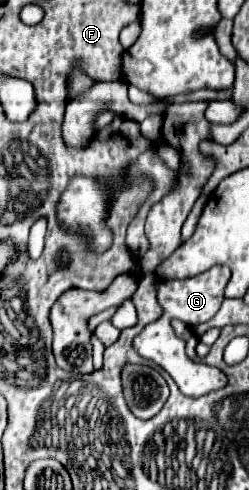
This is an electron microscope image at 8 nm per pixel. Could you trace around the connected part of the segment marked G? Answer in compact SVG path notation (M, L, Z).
M217 266L217 270L207 270L203 274L197 274L193 278L187 278L187 280L177 280L177 282L161 282L159 288L157 288L157 298L163 306L163 312L165 316L169 318L177 318L181 322L185 322L187 326L197 326L197 324L203 324L203 322L209 322L221 302L223 302L223 288L225 284L229 282L229 276L231 276L231 270L225 268L225 266Z

